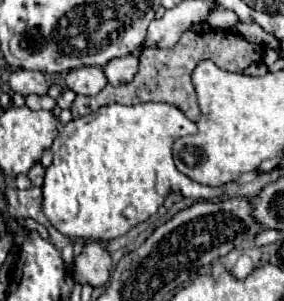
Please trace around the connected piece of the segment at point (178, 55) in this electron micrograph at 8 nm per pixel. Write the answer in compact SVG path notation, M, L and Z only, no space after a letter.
M209 29L209 31L203 31L203 33L185 31L175 47L169 47L169 49L143 47L139 73L135 75L135 79L131 83L127 83L123 87L107 85L103 91L99 91L93 97L77 95L77 99L73 101L71 113L73 113L73 117L83 117L83 115L89 115L91 111L97 111L99 107L113 105L113 103L137 105L137 103L145 103L145 101L163 101L163 103L177 105L191 121L199 121L201 109L199 109L197 93L195 93L195 87L193 87L193 81L191 81L191 73L197 67L197 63L201 63L203 59L211 59L223 71L243 73L251 63L261 61L263 55L265 55L263 45L249 43L233 31L225 31L225 29Z

